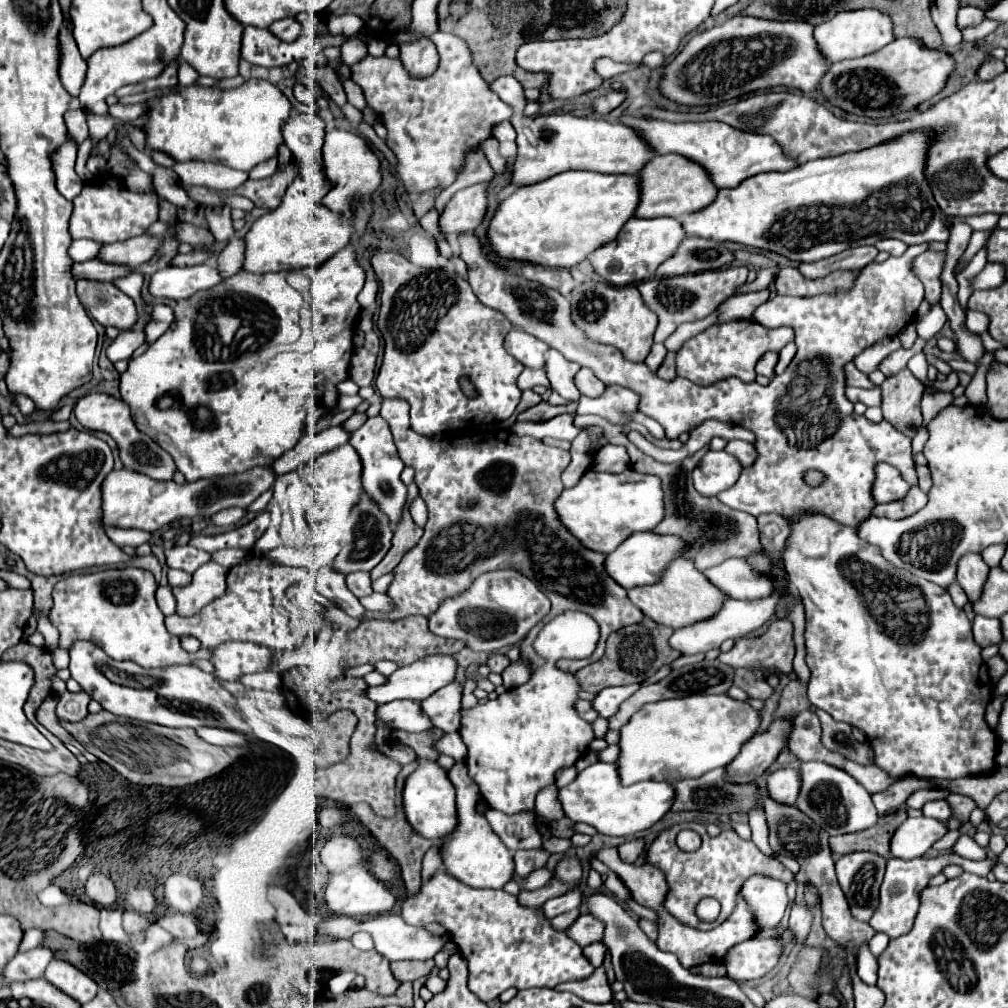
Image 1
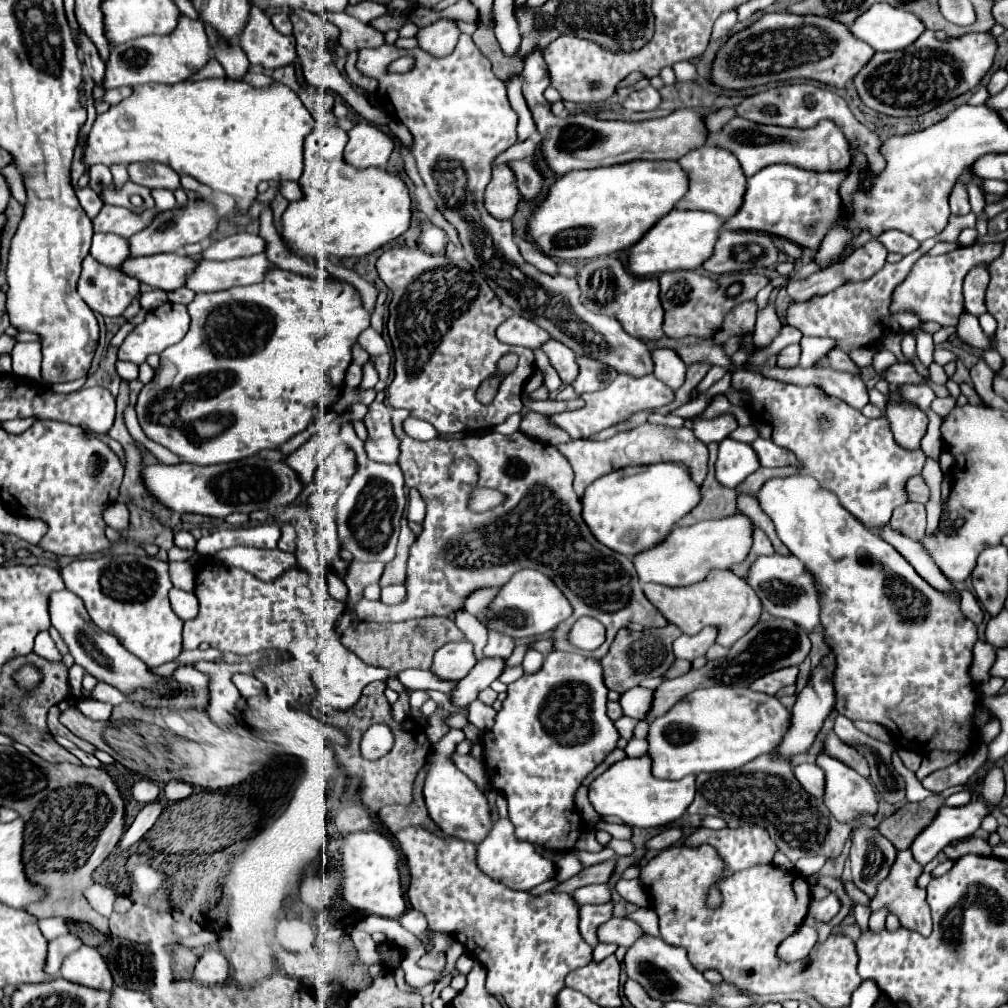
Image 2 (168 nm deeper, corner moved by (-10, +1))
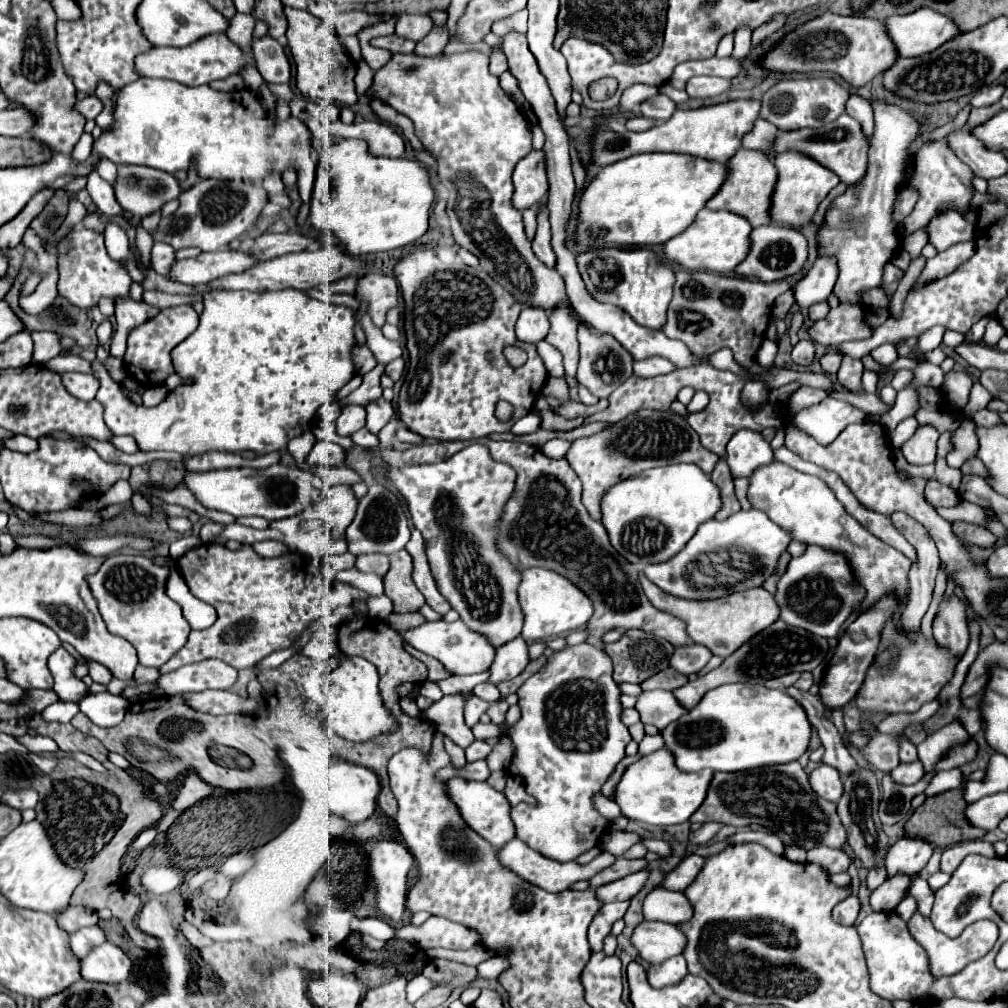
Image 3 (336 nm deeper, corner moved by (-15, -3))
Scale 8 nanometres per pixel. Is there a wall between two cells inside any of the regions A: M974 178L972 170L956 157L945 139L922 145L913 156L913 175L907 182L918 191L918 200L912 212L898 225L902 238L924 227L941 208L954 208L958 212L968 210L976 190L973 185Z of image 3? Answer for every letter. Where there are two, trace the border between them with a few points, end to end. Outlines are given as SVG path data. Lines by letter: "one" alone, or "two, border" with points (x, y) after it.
A: one

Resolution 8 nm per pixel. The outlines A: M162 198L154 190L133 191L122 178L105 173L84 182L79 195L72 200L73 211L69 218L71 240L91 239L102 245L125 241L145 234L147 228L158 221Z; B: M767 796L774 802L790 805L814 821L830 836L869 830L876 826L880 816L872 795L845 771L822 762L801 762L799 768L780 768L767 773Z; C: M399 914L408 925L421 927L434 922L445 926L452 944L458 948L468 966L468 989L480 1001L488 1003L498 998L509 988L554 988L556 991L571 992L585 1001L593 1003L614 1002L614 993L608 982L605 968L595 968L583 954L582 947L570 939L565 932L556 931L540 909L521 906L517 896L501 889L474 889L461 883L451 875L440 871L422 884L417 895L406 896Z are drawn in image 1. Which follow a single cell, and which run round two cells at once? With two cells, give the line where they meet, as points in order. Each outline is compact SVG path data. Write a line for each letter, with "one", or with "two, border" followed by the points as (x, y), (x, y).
A: one
B: two, border (797, 769), (799, 789), (793, 803), (794, 805)
C: two, border (595, 968), (586, 978), (564, 980), (553, 987)

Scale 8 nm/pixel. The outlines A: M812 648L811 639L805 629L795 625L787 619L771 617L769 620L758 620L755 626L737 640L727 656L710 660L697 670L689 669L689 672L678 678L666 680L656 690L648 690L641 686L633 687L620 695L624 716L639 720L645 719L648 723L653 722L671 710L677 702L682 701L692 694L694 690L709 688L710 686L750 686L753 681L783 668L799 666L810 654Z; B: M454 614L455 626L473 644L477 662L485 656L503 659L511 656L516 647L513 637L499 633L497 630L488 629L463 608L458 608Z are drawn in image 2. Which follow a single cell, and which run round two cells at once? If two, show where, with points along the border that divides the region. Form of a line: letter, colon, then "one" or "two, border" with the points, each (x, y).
A: two, border (654, 690), (650, 710), (645, 719)
B: two, border (487, 628), (486, 644), (482, 648), (482, 652), (485, 655)

